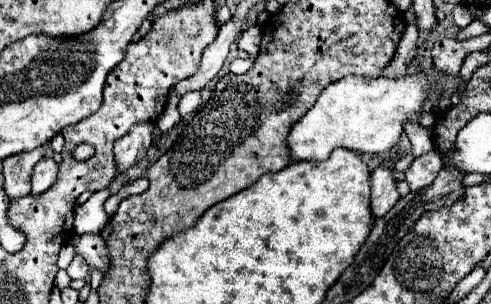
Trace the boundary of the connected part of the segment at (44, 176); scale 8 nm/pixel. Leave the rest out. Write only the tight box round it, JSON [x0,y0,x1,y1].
[32,158,58,194]

